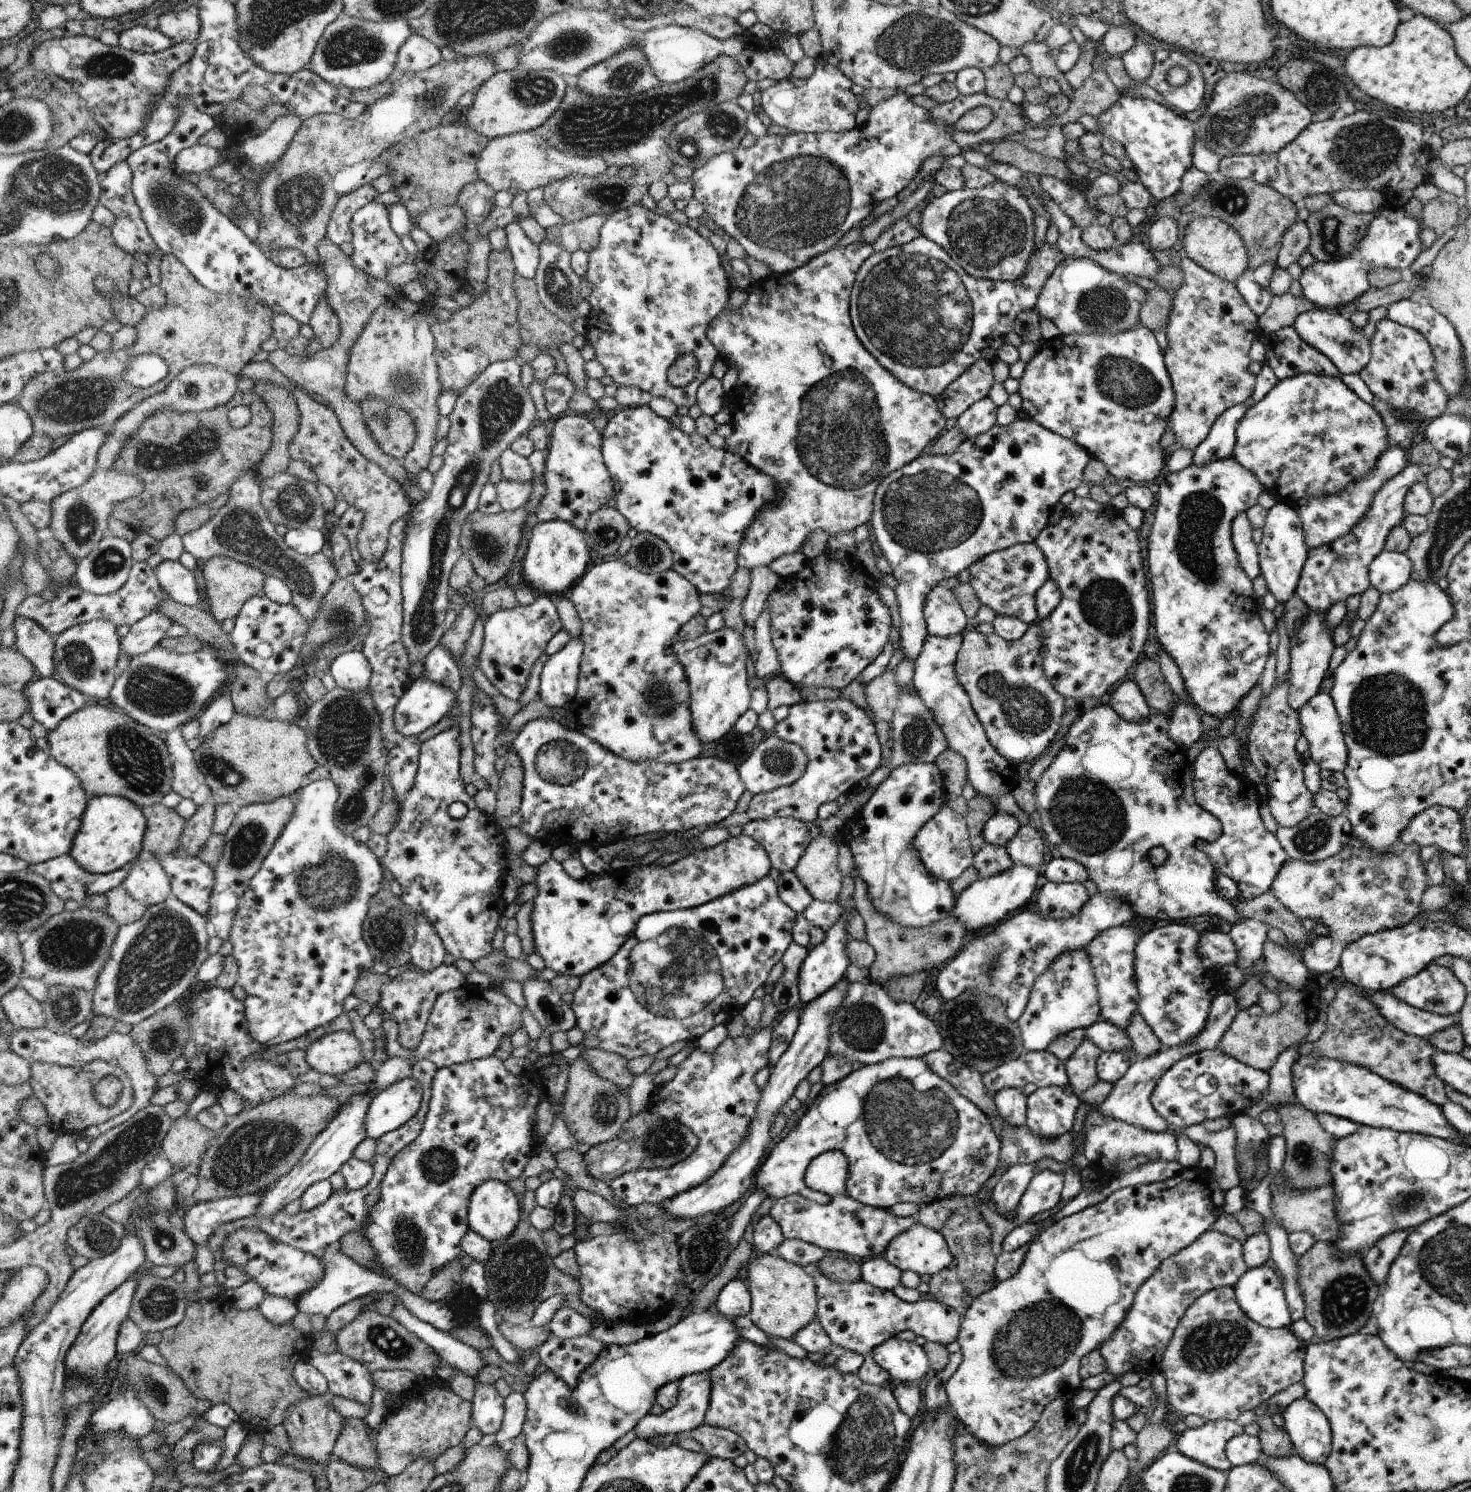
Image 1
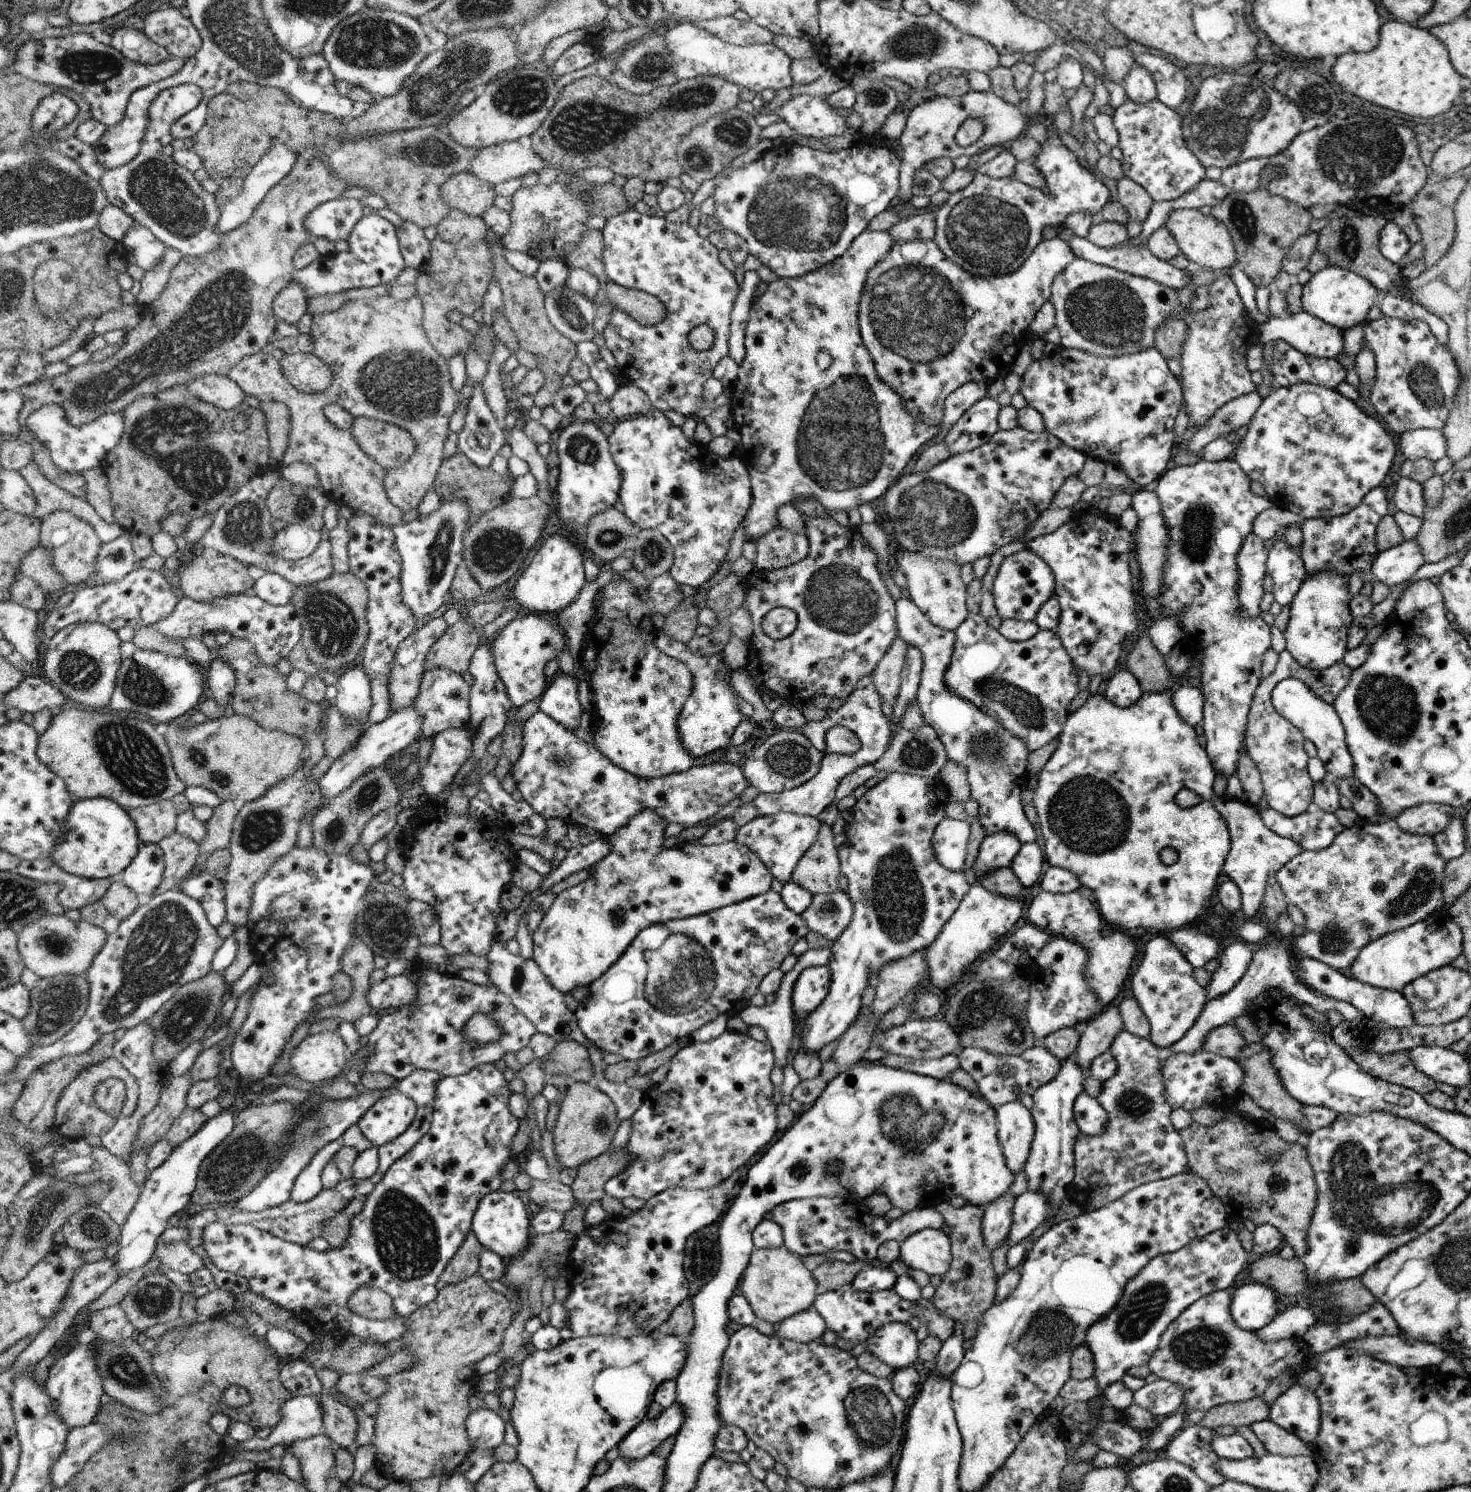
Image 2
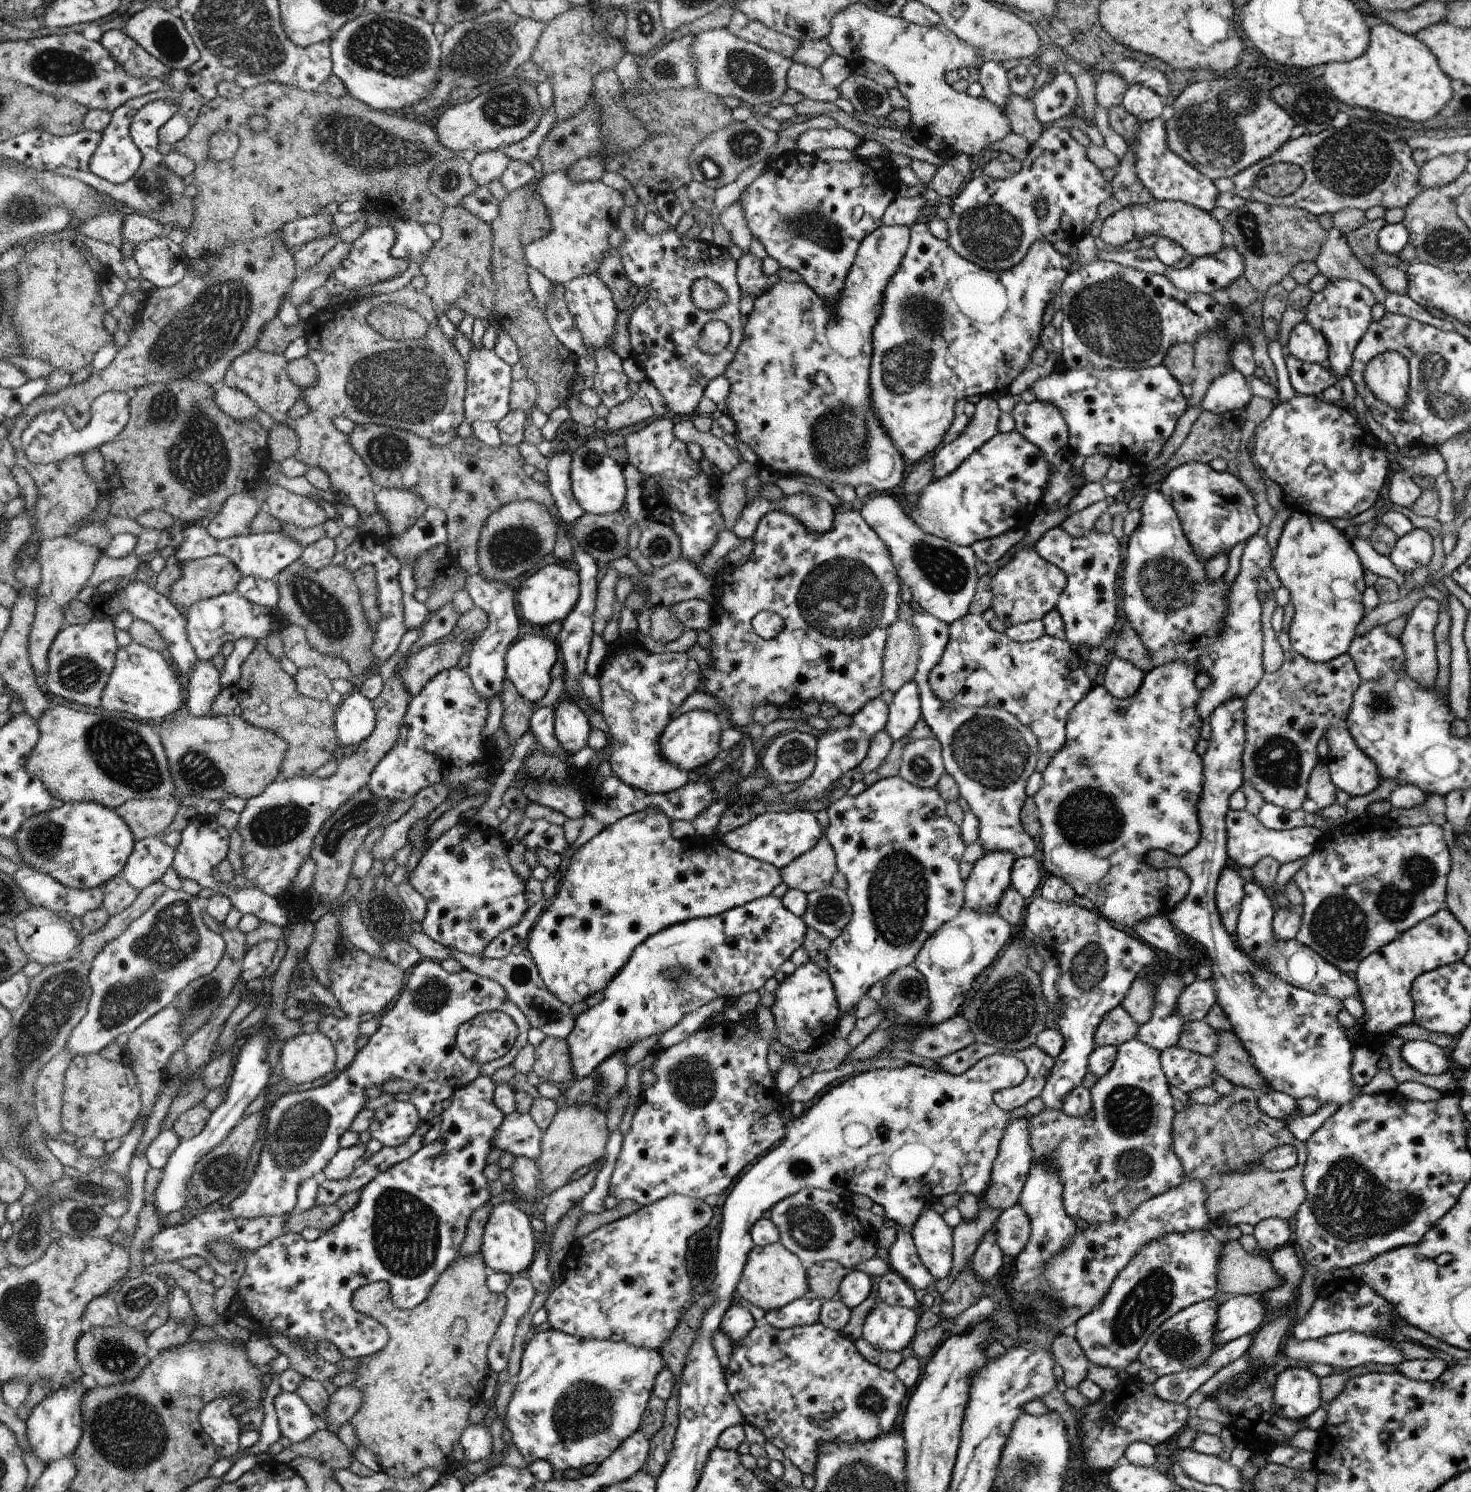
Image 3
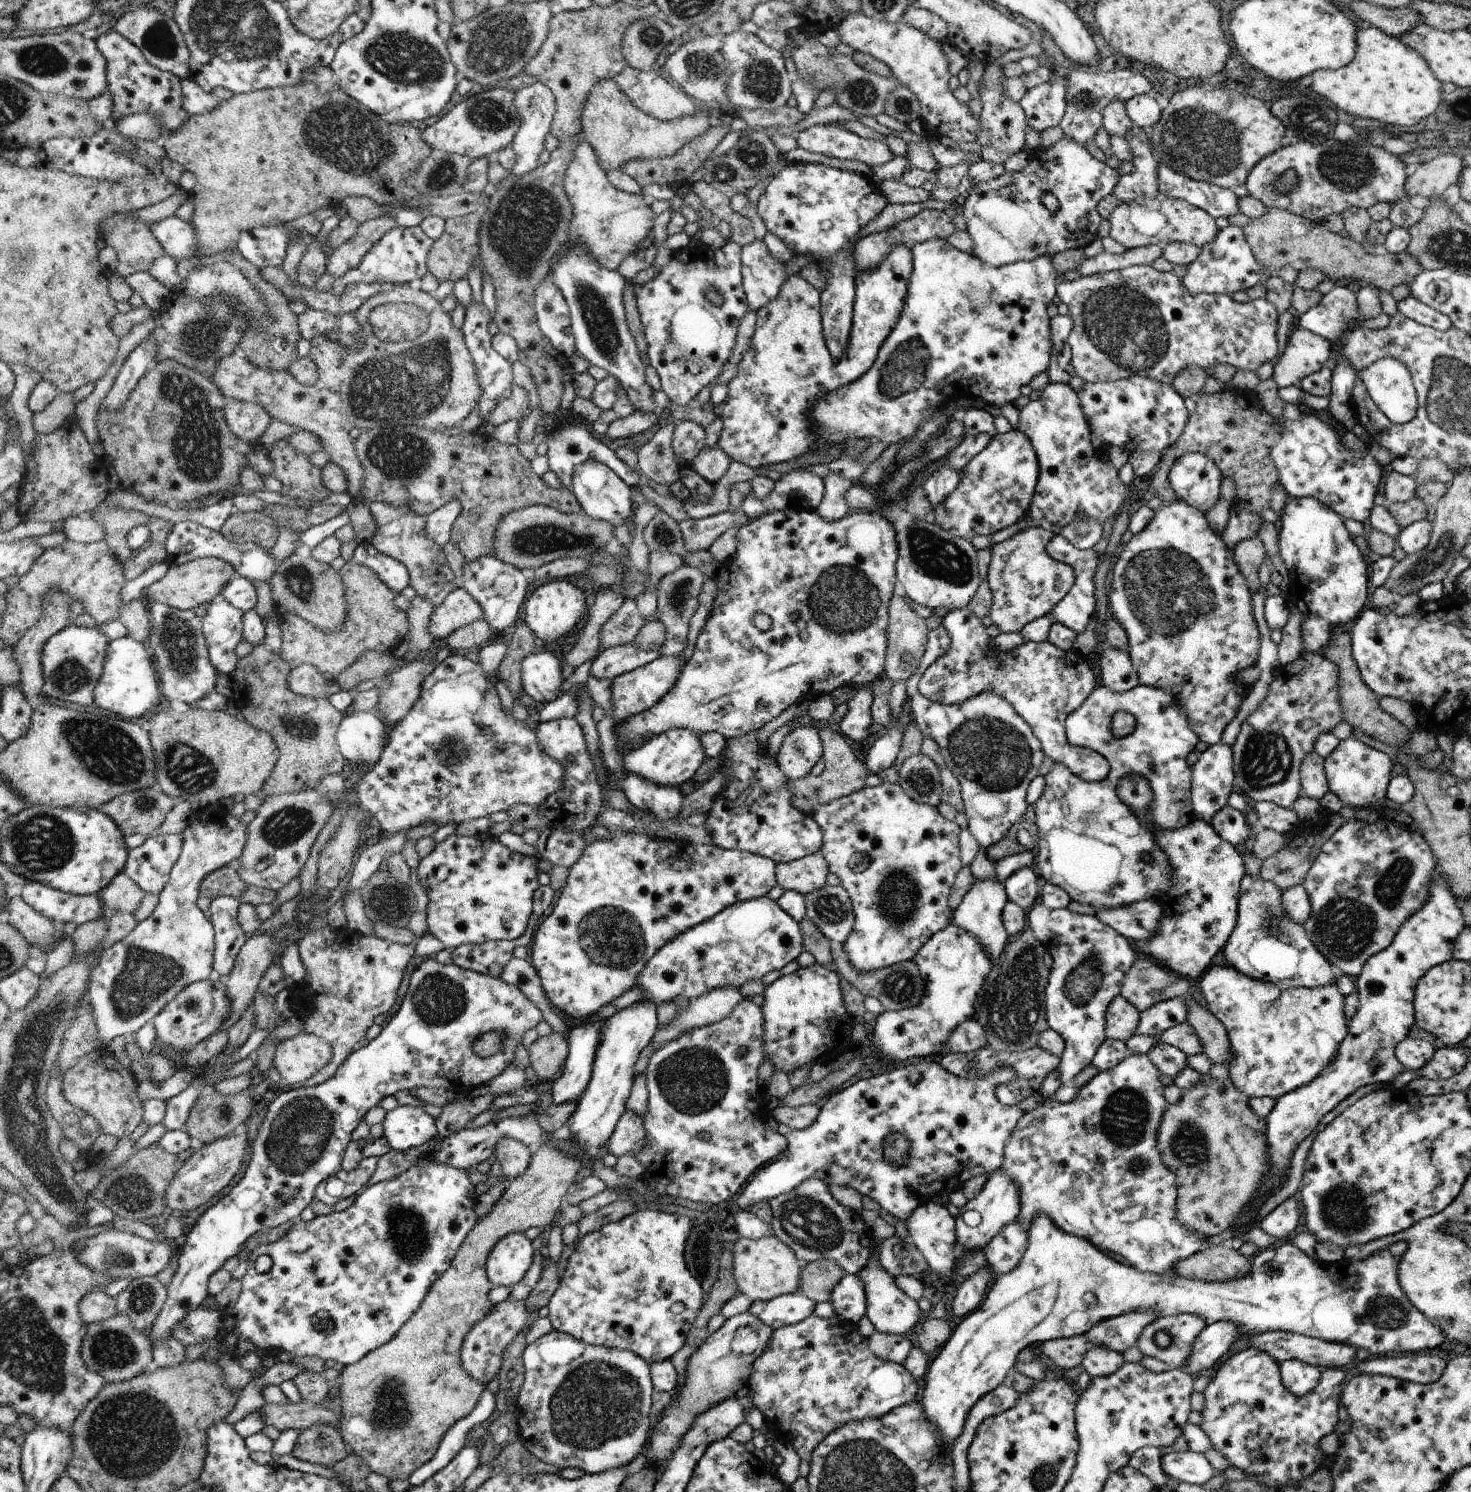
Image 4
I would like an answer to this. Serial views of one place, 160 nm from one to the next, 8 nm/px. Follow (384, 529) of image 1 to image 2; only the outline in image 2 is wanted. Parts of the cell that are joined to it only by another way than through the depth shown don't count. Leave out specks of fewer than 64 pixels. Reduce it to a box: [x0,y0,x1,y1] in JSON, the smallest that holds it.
[227,295,458,525]

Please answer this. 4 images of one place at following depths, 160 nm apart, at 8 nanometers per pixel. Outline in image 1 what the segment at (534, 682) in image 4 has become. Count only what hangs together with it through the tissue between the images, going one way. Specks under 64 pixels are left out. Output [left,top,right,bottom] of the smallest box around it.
[480,594,562,701]

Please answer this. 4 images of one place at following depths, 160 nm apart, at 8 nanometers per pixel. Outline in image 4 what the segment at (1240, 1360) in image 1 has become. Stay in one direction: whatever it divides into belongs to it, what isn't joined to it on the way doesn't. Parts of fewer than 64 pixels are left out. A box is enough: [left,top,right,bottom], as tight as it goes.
[1135,1314,1206,1369]

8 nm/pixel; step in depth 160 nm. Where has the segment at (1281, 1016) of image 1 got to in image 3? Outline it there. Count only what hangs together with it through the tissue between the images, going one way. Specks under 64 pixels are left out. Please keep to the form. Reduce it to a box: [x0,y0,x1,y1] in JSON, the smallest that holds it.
[1177,1021,1217,1057]

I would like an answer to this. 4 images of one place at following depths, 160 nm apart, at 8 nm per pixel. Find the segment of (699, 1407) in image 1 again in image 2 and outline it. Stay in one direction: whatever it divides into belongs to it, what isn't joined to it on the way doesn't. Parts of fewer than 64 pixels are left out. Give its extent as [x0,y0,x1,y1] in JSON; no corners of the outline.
[619,1403,685,1459]

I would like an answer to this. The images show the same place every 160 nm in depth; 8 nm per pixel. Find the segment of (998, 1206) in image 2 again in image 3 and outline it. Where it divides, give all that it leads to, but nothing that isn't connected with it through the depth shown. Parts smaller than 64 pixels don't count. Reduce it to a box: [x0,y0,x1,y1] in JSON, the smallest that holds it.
[971,1226,1004,1283]

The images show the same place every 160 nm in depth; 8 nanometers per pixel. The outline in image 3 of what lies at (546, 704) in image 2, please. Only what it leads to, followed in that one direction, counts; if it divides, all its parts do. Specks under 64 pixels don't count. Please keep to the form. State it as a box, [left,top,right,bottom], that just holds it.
[555,698,590,755]

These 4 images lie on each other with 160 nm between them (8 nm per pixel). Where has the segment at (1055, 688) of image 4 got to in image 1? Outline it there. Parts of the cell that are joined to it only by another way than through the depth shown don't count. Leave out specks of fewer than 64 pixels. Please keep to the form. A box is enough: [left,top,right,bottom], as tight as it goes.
[954,623,1065,767]

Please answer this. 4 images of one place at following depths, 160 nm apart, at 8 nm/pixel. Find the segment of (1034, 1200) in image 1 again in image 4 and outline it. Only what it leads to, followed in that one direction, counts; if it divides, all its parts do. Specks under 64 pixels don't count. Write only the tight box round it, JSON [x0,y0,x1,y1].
[984,1217,1028,1276]

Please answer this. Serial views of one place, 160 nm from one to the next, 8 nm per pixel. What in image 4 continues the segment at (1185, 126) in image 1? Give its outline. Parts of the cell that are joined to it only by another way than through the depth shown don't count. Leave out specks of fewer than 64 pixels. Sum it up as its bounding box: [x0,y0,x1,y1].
[1156,161,1240,219]

